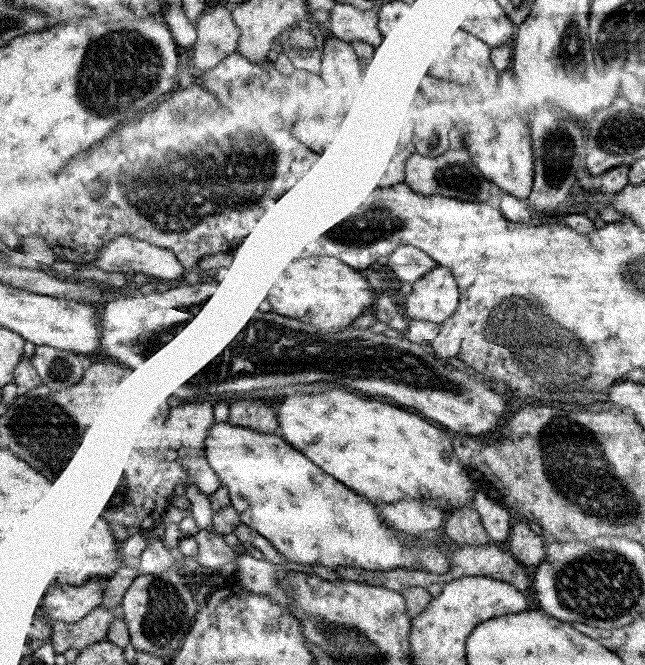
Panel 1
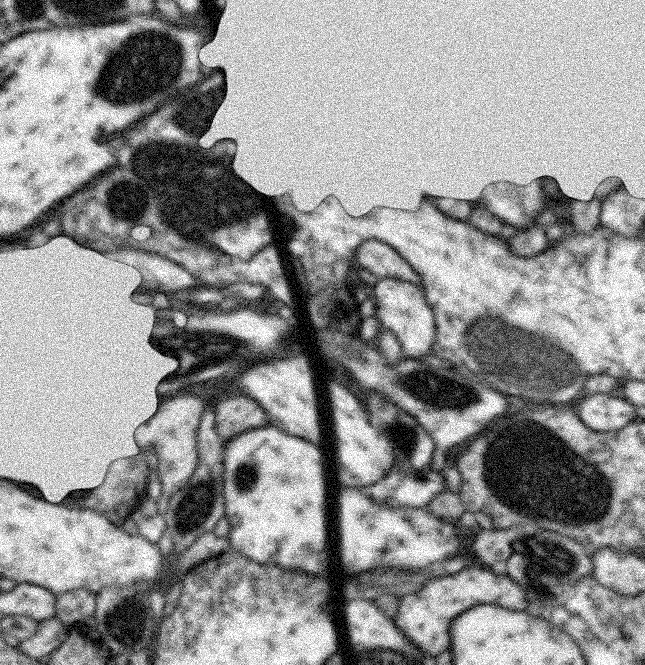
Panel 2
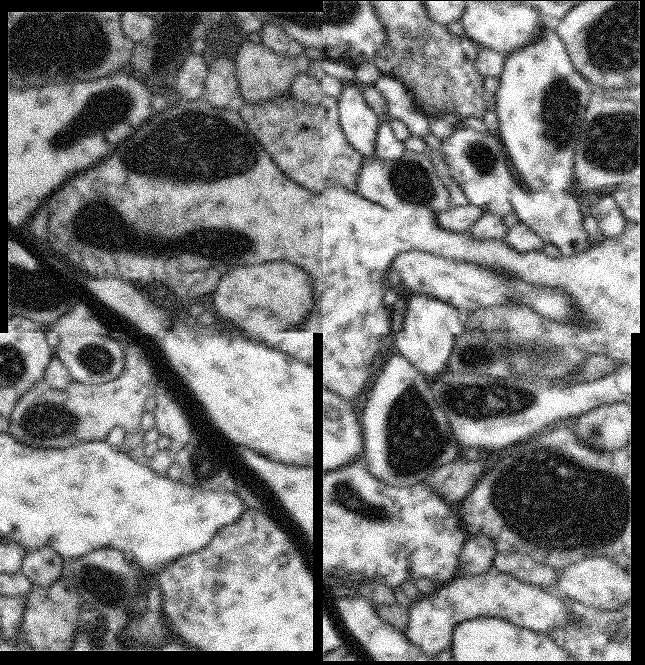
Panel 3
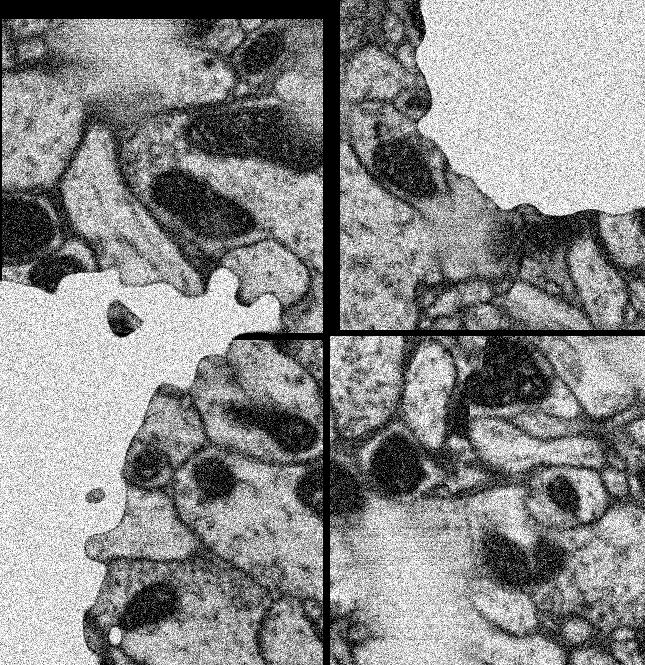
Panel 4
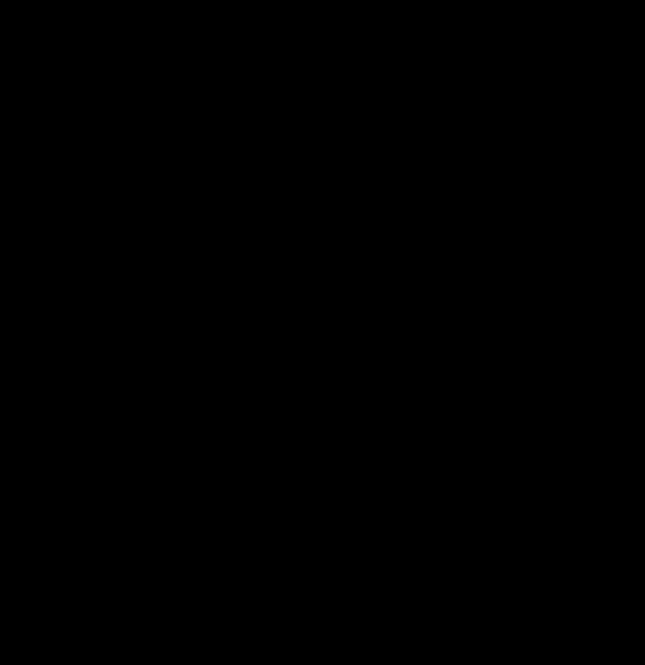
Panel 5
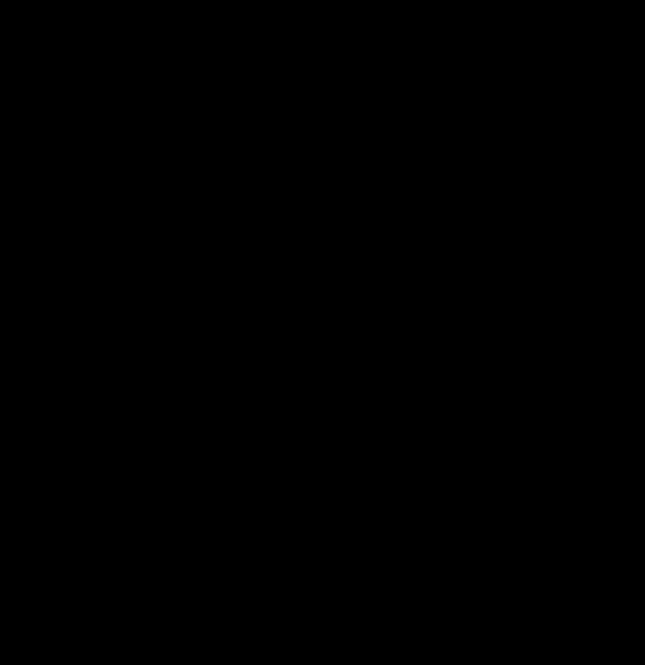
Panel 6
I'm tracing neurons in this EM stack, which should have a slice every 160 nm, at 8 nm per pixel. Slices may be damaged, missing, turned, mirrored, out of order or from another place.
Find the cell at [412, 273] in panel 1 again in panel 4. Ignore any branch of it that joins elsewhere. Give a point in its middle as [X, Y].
[604, 392]

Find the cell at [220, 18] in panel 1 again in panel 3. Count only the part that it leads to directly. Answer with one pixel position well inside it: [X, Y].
[221, 86]

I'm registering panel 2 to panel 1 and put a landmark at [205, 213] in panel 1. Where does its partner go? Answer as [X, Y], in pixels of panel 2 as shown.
[238, 225]

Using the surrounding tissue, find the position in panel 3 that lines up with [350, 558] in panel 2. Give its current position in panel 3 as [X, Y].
[345, 561]

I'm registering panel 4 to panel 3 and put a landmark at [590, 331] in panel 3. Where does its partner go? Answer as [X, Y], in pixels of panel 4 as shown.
[586, 389]

